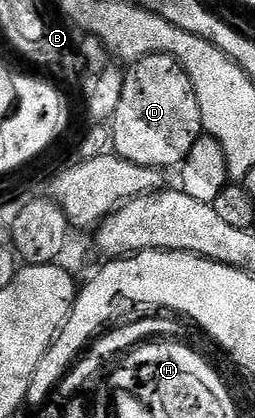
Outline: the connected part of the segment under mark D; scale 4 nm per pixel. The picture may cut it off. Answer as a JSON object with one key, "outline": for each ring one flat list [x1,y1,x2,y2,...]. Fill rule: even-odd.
{"outline":[[146,54,144,58,134,59,126,67,121,88,121,104,110,127,114,153,133,164,157,168,164,172,170,166,182,167,193,149,193,144,205,134,201,120,201,104,197,104,197,92,193,88,190,76,181,68,176,58,168,54]]}

